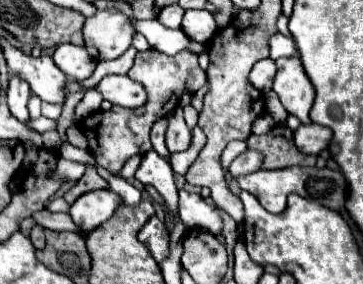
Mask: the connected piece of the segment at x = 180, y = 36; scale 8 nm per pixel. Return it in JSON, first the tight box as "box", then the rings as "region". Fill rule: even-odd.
{"box":[130,19,204,55],"region":[[[132,19],[130,21],[132,27],[138,31],[138,33],[144,33],[144,37],[148,39],[150,47],[158,49],[158,51],[164,51],[168,55],[174,55],[182,49],[192,49],[194,53],[200,53],[204,49],[204,45],[188,39],[182,29],[166,29],[164,25],[160,25],[156,19],[148,19],[148,21],[138,21],[138,19]]]}

